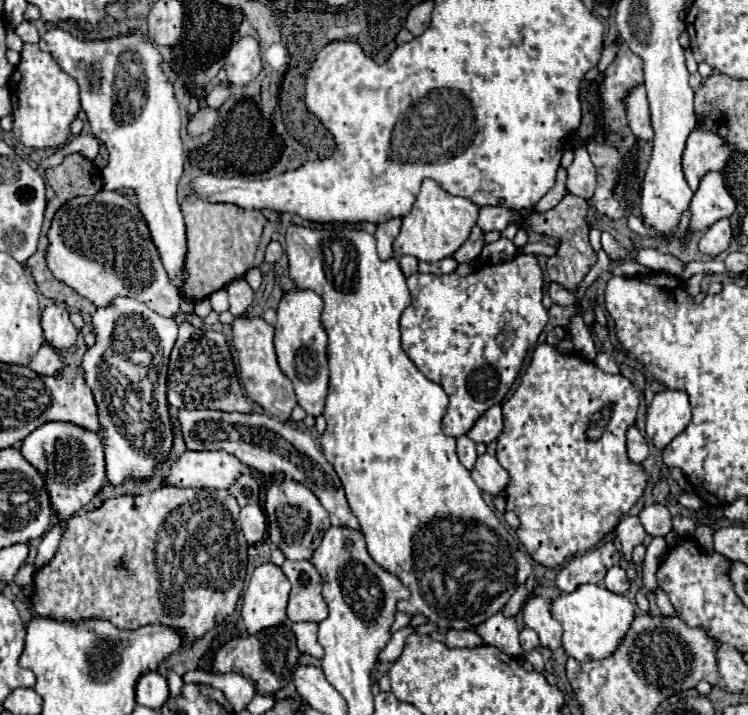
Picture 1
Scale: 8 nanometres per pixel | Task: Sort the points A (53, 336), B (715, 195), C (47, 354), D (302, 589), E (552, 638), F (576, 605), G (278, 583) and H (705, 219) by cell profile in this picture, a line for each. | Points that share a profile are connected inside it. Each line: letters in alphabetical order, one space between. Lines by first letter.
A
B H
C
D
E
F
G

